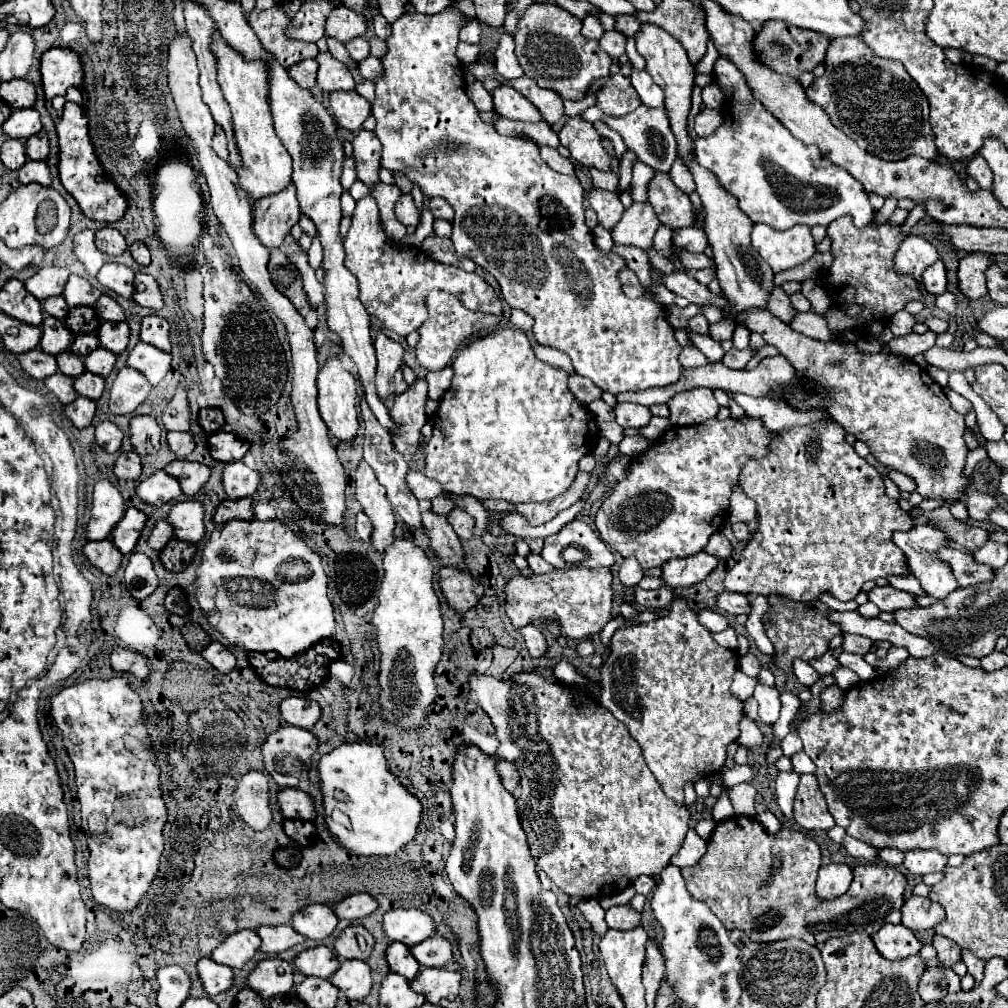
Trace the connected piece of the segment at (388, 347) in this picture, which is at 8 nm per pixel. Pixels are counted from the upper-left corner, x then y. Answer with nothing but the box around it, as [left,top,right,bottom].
[375,332,405,400]

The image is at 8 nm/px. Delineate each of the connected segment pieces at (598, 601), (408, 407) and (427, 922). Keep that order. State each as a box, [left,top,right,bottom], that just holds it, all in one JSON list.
[[507,568,611,640],[391,378,427,456],[383,908,435,946]]

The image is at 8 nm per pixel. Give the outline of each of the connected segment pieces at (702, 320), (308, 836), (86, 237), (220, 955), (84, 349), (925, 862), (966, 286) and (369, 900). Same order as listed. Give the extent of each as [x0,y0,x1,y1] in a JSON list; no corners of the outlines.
[[689,314,709,336],[285,820,315,846],[75,230,105,276],[211,930,261,968],[69,334,99,356],[903,850,947,874],[959,252,993,300],[335,894,379,920]]

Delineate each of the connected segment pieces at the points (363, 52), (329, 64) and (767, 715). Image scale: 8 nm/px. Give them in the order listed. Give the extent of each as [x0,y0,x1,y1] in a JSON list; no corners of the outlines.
[[345,38,371,62],[317,52,355,92],[753,684,781,726]]

